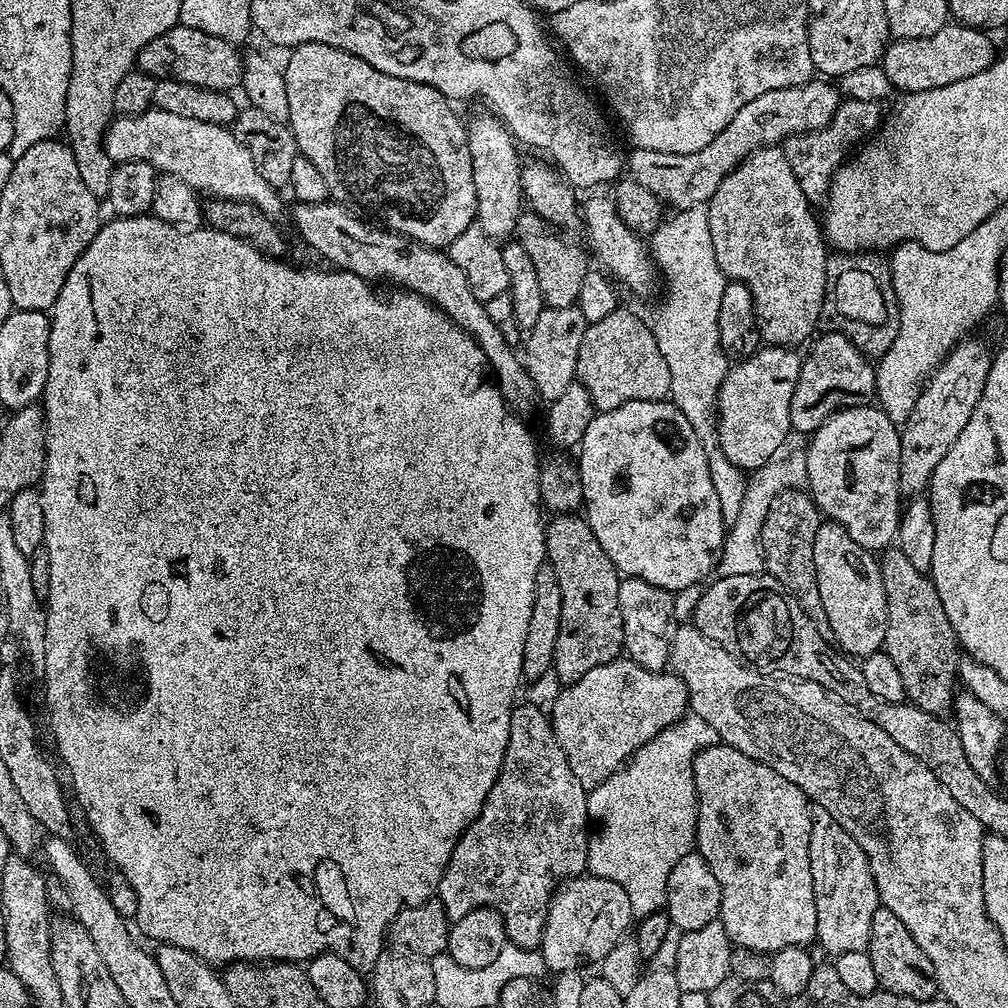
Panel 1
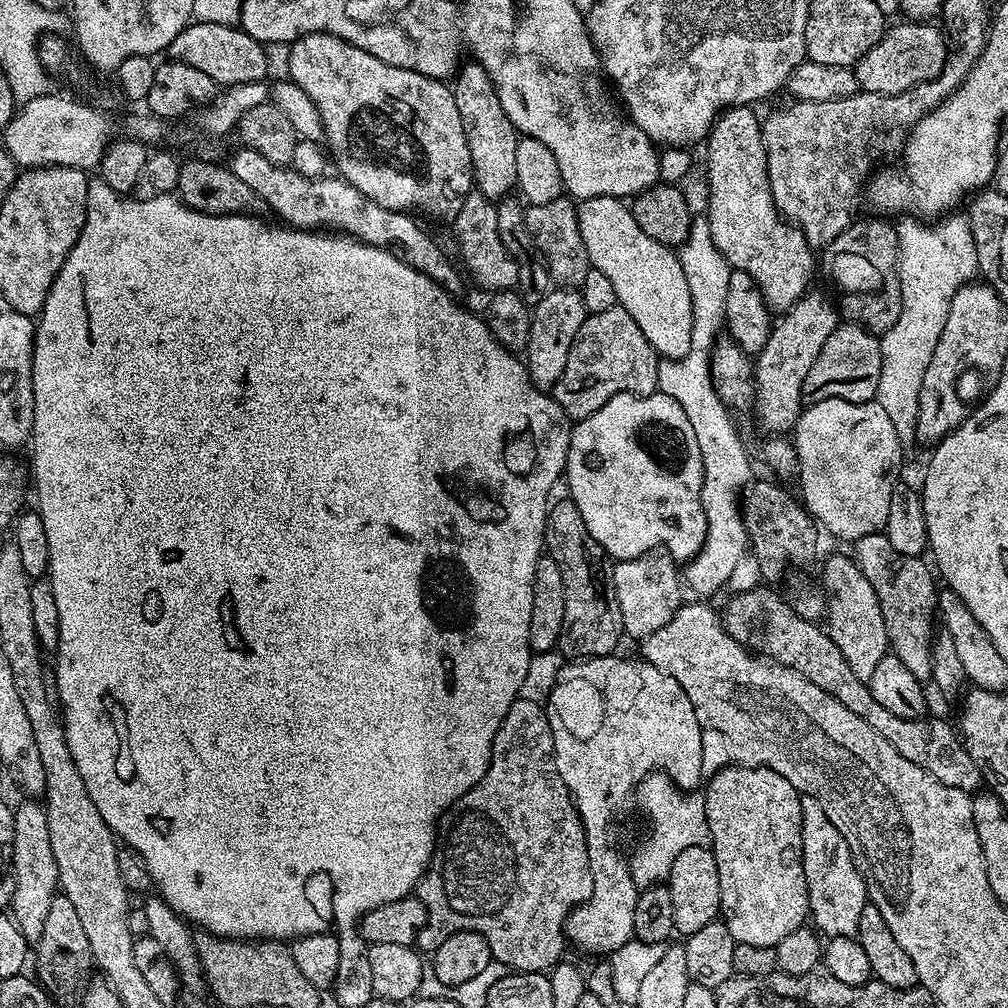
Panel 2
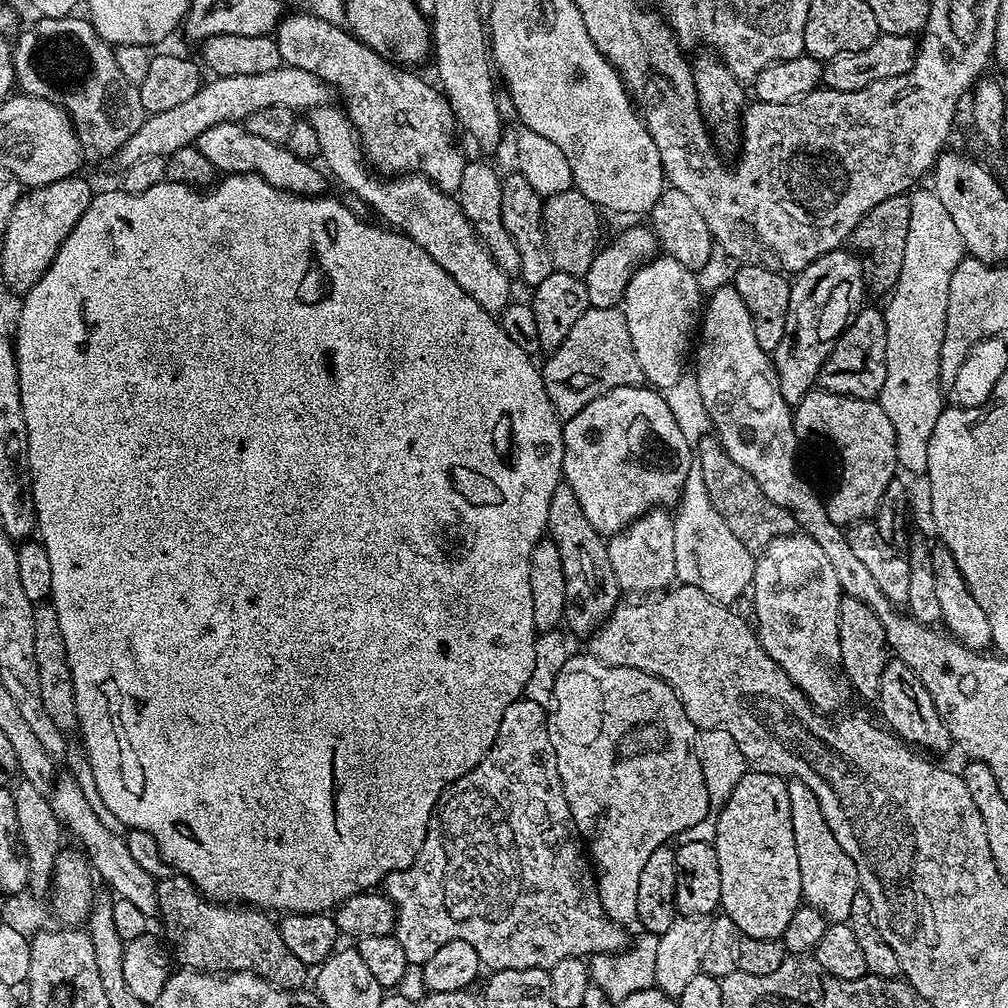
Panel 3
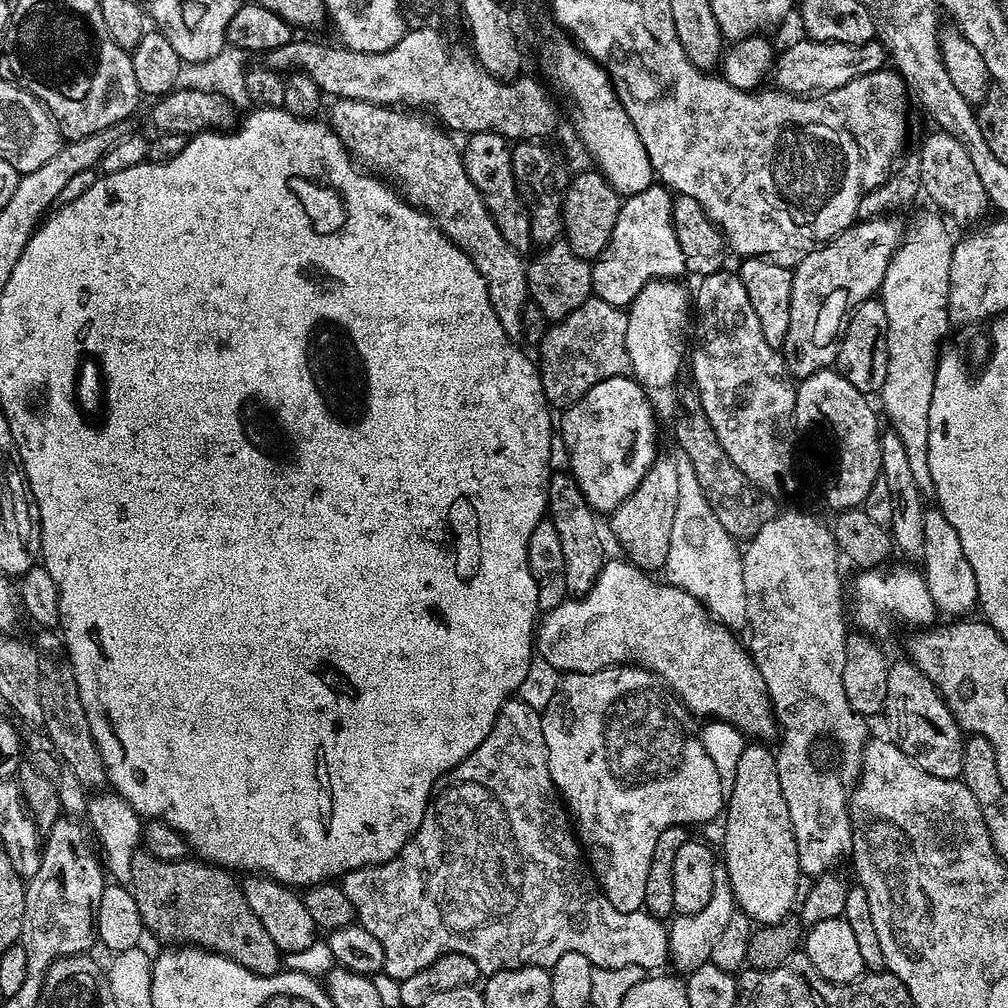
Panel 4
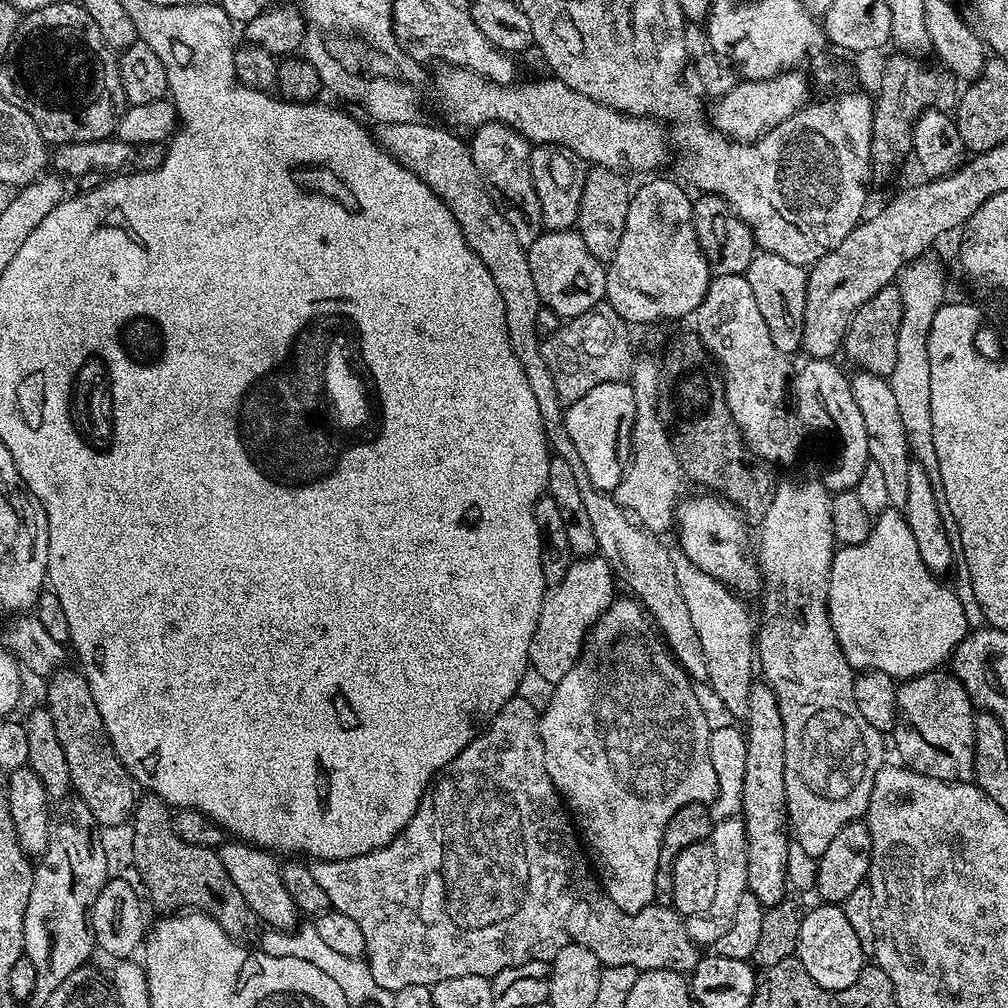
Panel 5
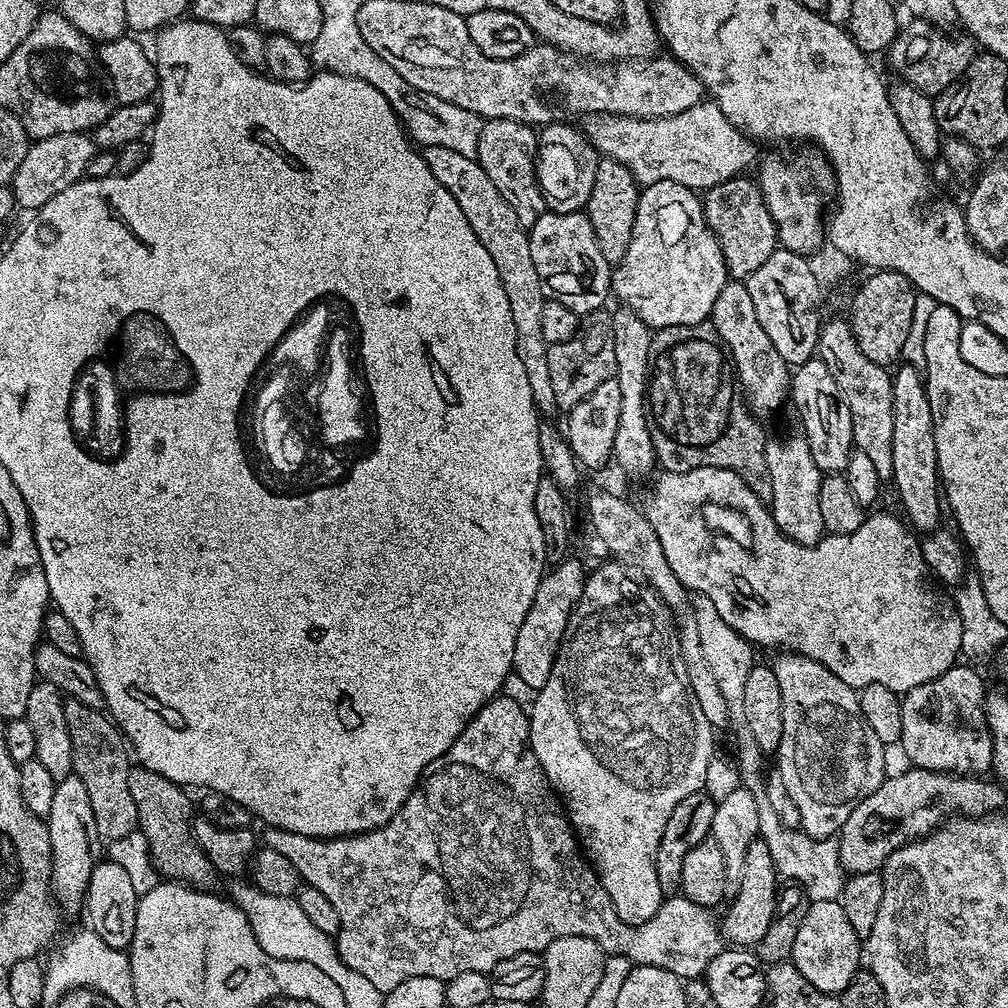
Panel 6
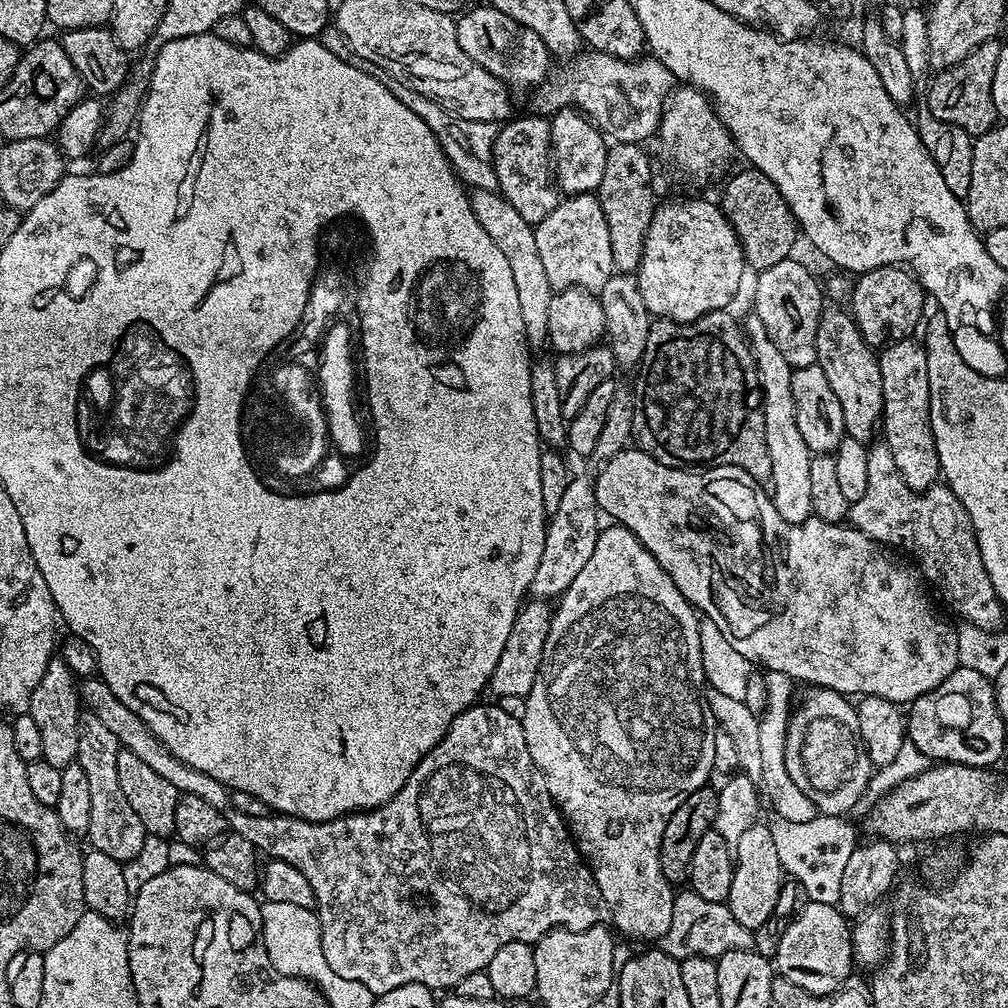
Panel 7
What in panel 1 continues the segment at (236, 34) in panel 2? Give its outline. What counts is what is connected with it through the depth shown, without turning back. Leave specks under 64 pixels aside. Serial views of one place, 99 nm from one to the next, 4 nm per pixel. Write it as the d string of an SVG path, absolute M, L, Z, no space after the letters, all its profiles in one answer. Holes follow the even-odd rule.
M179 23L166 30L166 34L158 34L154 42L146 42L146 46L135 53L134 60L139 71L150 74L156 80L190 82L190 86L231 93L241 87L244 78L244 56L239 50L235 43Z

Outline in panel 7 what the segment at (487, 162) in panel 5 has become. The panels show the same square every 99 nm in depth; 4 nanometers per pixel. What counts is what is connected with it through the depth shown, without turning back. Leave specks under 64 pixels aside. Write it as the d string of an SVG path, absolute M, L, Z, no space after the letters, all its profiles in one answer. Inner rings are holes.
M539 114L531 115L521 120L509 119L497 131L492 147L492 165L500 195L507 198L510 206L514 206L514 210L518 210L528 224L535 226L546 218L546 214L550 214L550 210L560 205L562 196L554 179L552 125Z

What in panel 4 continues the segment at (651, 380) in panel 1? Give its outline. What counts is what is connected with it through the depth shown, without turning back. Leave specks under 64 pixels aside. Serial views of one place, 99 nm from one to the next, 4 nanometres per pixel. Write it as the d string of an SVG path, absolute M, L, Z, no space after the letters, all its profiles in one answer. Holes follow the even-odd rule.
M589 298L562 322L549 327L538 345L538 367L544 396L553 409L569 408L574 401L582 398L582 394L586 394L586 390L590 390L590 386L606 378L629 375L631 362L626 350L627 318L625 309Z

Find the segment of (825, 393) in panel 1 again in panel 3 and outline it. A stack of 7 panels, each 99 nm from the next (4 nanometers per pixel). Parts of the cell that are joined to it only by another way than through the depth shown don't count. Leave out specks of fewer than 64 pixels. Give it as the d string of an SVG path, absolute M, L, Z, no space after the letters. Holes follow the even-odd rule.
M864 306L849 320L843 334L832 346L832 352L820 371L819 387L825 392L833 392L839 396L853 396L863 400L876 400L882 390L882 382L886 382L886 318L879 307Z

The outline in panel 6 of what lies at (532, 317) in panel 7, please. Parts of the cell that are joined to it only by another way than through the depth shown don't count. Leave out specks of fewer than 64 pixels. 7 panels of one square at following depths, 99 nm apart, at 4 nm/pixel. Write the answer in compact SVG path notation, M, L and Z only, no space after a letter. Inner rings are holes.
M446 146L425 147L422 155L430 166L430 174L434 174L434 178L438 178L438 182L442 182L450 194L454 194L454 202L462 206L462 214L466 214L466 222L470 222L474 234L478 234L478 242L482 242L482 246L486 246L486 251L490 253L490 258L494 258L494 266L498 266L506 298L510 298L510 314L514 314L518 354L522 358L522 367L526 369L526 378L530 381L530 394L536 403L537 413L555 413L557 406L548 361L550 345L542 338L542 306L546 297L544 285L538 278L538 270L534 270L534 258L530 258L527 231L518 222L518 214L510 210L506 198L498 194L498 186L490 182L486 170L482 170L475 156L458 154L458 150L446 150Z

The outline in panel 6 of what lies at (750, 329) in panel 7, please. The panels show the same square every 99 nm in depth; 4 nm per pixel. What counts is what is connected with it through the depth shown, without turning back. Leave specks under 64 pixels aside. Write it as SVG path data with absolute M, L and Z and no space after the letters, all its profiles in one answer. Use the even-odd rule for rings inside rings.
M802 434L788 436L785 440L769 439L765 443L766 466L770 466L772 499L770 511L774 522L784 531L784 535L799 544L817 544L824 535L822 513L818 507L818 490L822 473L810 454L808 440Z

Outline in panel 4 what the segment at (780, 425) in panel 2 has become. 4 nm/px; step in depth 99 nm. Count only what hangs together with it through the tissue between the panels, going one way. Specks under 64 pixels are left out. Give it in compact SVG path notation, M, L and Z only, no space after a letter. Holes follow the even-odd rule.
M892 216L863 220L847 228L840 236L834 237L830 243L823 244L821 248L806 254L806 258L802 258L802 262L796 264L790 290L790 330L786 330L782 349L784 365L793 377L803 378L835 365L840 339L848 329L850 318L858 306L862 306L879 293L882 278L886 278L886 268L890 266L892 255L896 253L906 236L906 228L903 228Z

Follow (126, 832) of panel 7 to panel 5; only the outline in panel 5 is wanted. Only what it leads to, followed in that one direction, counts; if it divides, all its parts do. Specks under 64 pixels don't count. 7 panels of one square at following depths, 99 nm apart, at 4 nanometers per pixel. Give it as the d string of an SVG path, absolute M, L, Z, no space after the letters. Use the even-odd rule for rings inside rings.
M59 668L47 677L48 689L43 700L50 718L54 718L54 731L66 754L66 766L70 766L71 791L90 806L90 814L94 814L97 825L108 827L129 823L138 799L132 775L118 758L106 734L102 714L98 714L98 706L94 706L84 673L72 668Z

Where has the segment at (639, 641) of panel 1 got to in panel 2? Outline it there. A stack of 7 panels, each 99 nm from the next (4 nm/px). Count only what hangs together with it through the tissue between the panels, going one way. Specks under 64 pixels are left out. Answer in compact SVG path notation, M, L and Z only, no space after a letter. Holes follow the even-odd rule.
M663 551L646 552L633 560L615 561L612 564L612 581L614 594L618 598L618 610L622 610L624 631L629 637L643 638L654 630L660 630L680 609L682 576L677 563Z

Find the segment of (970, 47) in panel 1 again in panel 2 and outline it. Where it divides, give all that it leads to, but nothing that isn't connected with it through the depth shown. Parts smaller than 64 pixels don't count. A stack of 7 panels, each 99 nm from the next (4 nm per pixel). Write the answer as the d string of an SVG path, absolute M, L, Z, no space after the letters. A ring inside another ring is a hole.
M903 22L887 29L884 37L854 65L856 83L863 91L877 92L883 96L897 96L909 92L927 80L939 76L948 63L950 44L945 33L932 22Z

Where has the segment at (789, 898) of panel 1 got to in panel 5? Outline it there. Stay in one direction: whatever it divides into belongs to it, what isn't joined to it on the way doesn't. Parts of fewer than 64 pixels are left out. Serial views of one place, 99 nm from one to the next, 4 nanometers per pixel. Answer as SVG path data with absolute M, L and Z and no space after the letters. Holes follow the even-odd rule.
M753 681L747 699L747 714L744 717L744 733L746 738L746 770L742 783L741 808L742 819L746 826L748 839L748 891L765 906L779 904L785 899L784 883L788 880L788 844L790 848L790 832L788 823L788 807L786 806L786 782L784 781L785 723L778 708L777 696L767 681Z

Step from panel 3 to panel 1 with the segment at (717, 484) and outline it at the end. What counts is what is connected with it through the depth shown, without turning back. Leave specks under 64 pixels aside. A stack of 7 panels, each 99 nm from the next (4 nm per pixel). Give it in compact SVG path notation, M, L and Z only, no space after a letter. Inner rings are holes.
M786 488L774 498L774 502L770 502L760 535L760 551L764 553L763 571L786 586L818 634L831 637L830 622L822 607L822 594L818 594L818 574L814 570L814 534L818 534L821 523L822 513L811 495L804 488Z

